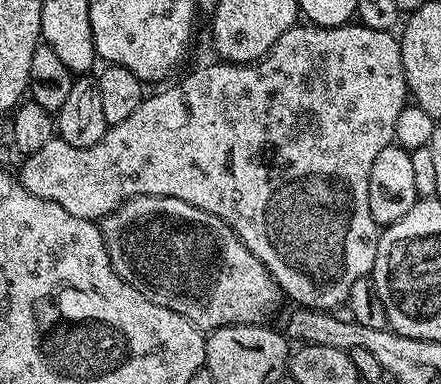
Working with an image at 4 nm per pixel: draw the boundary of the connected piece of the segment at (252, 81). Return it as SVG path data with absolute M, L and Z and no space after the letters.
M351 21L344 27L295 25L282 34L280 41L272 45L272 49L263 59L254 63L213 62L207 67L198 68L175 87L170 87L151 99L150 96L143 98L136 113L131 113L127 119L120 121L120 125L109 128L104 137L96 141L96 145L73 147L60 138L50 139L44 149L36 149L36 153L21 160L22 168L16 171L16 179L28 193L60 205L60 209L72 213L72 217L91 221L101 220L102 216L112 213L121 203L135 199L137 195L163 195L188 201L188 205L222 220L266 266L266 271L273 277L279 292L285 298L287 295L294 305L308 311L333 312L349 300L352 285L367 278L374 270L380 224L372 218L368 209L368 177L372 177L372 164L376 157L395 142L400 113L408 105L408 88L399 36L394 31L368 29L357 21Z

